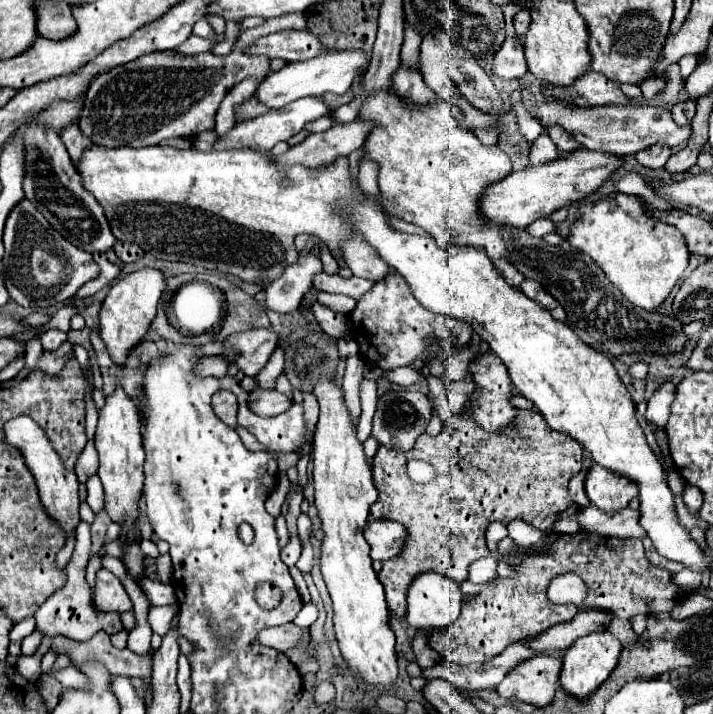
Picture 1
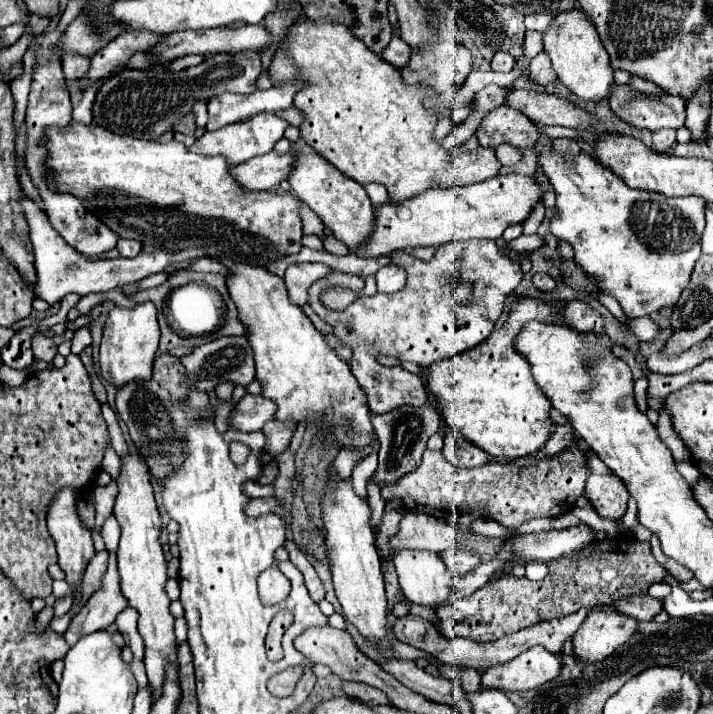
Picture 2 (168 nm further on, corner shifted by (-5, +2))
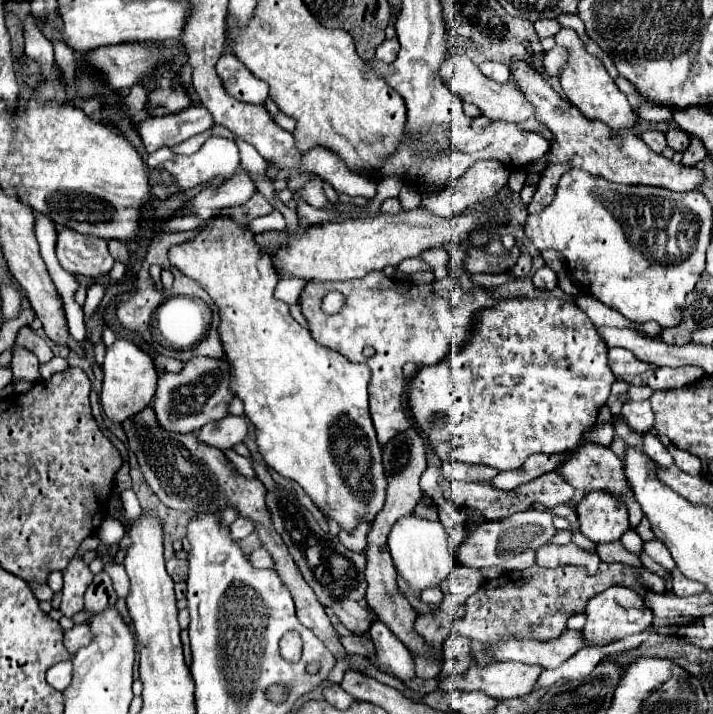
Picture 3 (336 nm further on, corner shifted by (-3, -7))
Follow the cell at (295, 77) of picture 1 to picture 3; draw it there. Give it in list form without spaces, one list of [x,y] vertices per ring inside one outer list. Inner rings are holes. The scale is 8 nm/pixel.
[[[187,107],[173,115],[145,117],[139,125],[139,135],[145,143],[145,149],[151,153],[163,145],[179,145],[185,139],[211,129],[213,115],[205,107]]]

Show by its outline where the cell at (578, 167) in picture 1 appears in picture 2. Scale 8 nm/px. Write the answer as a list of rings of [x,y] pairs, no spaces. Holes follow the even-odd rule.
[[[519,174],[493,176],[485,182],[461,186],[461,188],[431,188],[419,196],[403,200],[399,204],[383,204],[375,208],[375,224],[369,240],[357,248],[357,256],[379,258],[399,250],[411,250],[417,246],[441,246],[449,240],[491,238],[497,240],[511,224],[521,224],[541,198],[541,186],[533,178]]]

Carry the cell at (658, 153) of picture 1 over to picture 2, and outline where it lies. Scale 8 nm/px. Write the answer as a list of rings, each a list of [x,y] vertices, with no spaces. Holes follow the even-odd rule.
[[[675,130],[653,132],[653,148],[657,152],[667,152],[675,144]]]

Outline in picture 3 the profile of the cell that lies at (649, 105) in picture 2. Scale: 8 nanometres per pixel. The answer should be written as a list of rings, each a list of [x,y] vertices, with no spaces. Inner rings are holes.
[[[669,125],[669,129],[665,131],[665,137],[667,137],[667,145],[673,151],[685,151],[689,145],[689,135],[675,125]]]

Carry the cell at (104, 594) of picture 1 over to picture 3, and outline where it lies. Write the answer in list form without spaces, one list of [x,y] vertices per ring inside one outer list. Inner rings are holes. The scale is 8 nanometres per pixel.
[[[81,623],[75,625],[73,629],[65,631],[65,647],[67,651],[73,655],[77,649],[89,645],[89,641],[93,641],[93,633],[91,633],[91,623]]]

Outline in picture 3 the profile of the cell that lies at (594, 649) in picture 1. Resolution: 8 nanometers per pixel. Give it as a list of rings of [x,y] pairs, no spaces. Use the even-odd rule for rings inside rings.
[[[609,587],[603,593],[589,599],[585,615],[587,615],[587,623],[581,629],[581,633],[589,645],[597,645],[597,647],[609,645],[627,635],[637,635],[637,633],[649,629],[653,623],[651,611],[643,607],[643,597],[625,587]]]

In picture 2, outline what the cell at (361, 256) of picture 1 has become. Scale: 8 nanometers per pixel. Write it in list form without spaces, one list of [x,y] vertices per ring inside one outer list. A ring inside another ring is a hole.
[[[301,138],[291,142],[291,150],[295,152],[293,172],[289,174],[291,190],[323,220],[323,224],[333,232],[333,236],[347,244],[347,248],[359,248],[373,230],[373,204],[361,184],[343,176],[333,164],[329,164],[323,156],[319,156],[309,144]]]

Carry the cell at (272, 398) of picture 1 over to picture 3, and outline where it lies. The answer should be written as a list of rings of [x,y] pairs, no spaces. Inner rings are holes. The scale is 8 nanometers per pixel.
[[[227,415],[221,421],[207,423],[199,429],[197,437],[217,449],[233,449],[247,437],[249,419],[245,415]]]

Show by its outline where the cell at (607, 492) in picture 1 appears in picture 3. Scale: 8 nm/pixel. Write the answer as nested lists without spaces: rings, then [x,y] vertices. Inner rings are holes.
[[[591,491],[577,503],[579,531],[593,543],[617,541],[627,529],[627,509],[625,505],[605,491]]]

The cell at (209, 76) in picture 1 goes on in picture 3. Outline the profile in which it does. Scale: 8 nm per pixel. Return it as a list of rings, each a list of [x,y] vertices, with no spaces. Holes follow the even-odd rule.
[[[221,55],[215,69],[231,97],[251,105],[265,105],[269,97],[267,83],[257,79],[235,55]]]

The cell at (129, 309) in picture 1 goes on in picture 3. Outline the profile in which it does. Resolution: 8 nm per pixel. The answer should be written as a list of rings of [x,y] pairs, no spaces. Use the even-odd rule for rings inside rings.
[[[117,339],[105,351],[103,361],[103,389],[101,389],[101,405],[109,419],[115,423],[123,423],[127,417],[139,413],[147,407],[157,391],[157,371],[153,367],[153,359],[131,339]]]

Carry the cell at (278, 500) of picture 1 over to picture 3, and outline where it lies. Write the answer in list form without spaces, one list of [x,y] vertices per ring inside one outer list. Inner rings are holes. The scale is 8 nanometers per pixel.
[[[237,517],[237,521],[231,523],[231,535],[235,539],[245,539],[247,535],[251,535],[255,529],[255,523],[247,517]]]

